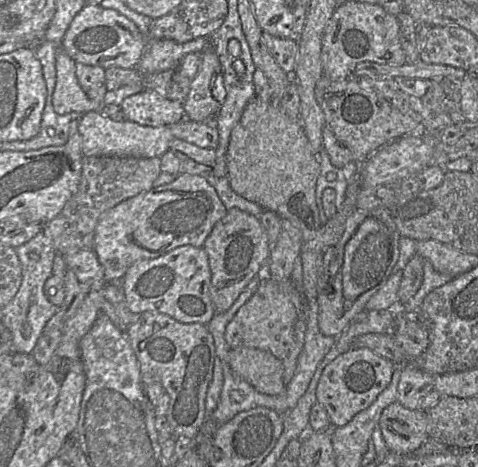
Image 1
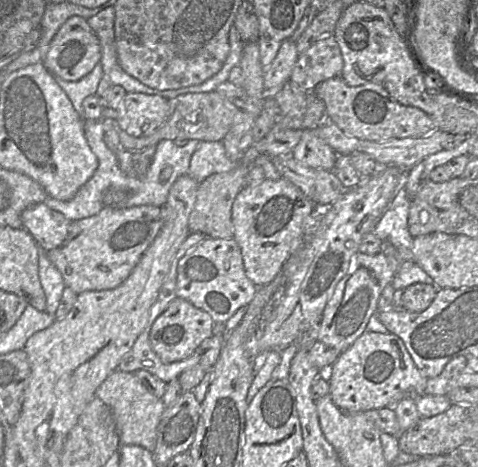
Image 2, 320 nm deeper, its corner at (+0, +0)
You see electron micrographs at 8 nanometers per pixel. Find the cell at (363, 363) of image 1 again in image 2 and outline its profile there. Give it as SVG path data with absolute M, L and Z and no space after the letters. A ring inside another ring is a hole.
M364 332L326 372L329 396L343 413L394 407L408 395L422 396L428 379L416 367L404 342L391 333Z

